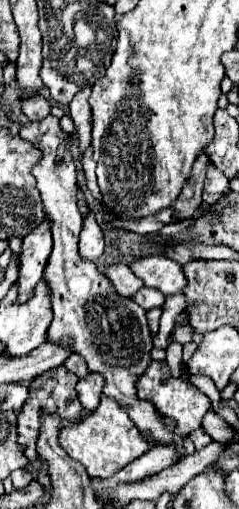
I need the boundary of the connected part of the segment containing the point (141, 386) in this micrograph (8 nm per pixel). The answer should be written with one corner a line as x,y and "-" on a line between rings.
150,361
146,371
136,381
136,395
138,395
138,399
150,401
162,417
172,419
176,423
174,431
178,435
184,435
184,437
200,427
202,417
210,409
210,399
200,389
196,389
194,385
190,385
182,379
174,379
164,361

